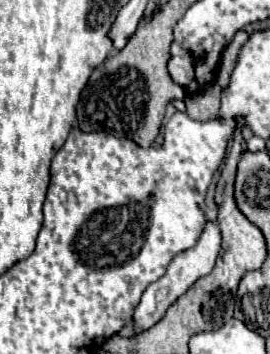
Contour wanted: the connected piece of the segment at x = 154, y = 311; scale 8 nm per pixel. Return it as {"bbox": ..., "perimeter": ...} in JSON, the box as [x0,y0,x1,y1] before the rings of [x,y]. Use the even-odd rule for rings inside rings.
{"bbox":[133,221,221,335],"perimeter":[[[207,221],[207,223],[205,223],[205,229],[203,229],[203,235],[199,237],[197,245],[191,247],[191,249],[185,249],[185,251],[177,253],[177,257],[173,257],[173,261],[169,263],[167,273],[165,273],[159,281],[151,283],[151,285],[143,291],[141,303],[135,307],[135,313],[133,313],[133,327],[135,327],[135,333],[137,333],[137,335],[143,333],[143,331],[147,331],[147,329],[151,329],[155,323],[159,323],[159,321],[165,317],[169,305],[173,305],[173,303],[177,301],[177,297],[183,295],[185,289],[189,289],[199,277],[211,273],[211,269],[213,269],[213,265],[215,265],[215,259],[217,259],[217,255],[219,255],[219,249],[221,249],[219,227]]]}

